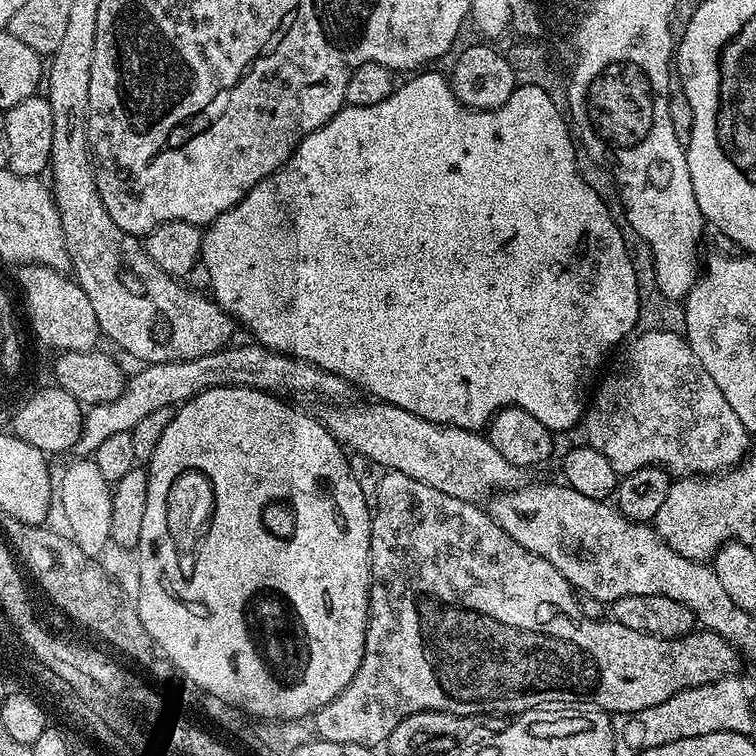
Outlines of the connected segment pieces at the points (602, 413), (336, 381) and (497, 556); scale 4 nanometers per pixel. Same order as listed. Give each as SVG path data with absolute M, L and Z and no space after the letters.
M640 332L624 350L612 368L612 376L605 378L604 385L602 380L595 389L596 397L594 392L582 417L587 443L606 454L618 474L658 467L676 478L710 476L735 468L748 455L750 434L746 426L738 422L738 414L730 410L730 402L722 398L722 390L718 390L714 378L706 374L706 366L698 362L698 354L690 350L681 333Z
M237 343L193 360L143 365L139 369L141 372L136 372L133 376L131 373L130 379L125 383L124 392L118 394L118 398L93 404L84 412L84 425L74 447L75 455L80 458L91 457L98 450L98 446L102 446L103 440L110 438L110 434L131 432L134 426L138 426L138 422L142 422L142 418L146 418L146 414L179 406L205 388L257 388L260 392L273 394L297 392L300 396L321 396L322 399L328 400L324 402L340 402L347 397L344 395L350 391L350 385L342 377L305 360L281 352L271 352L261 344L247 343Z
M387 471L378 487L377 502L372 512L372 533L370 534L370 566L372 581L368 595L368 629L364 643L364 657L358 666L358 674L350 678L348 685L326 706L314 713L314 732L319 739L326 742L342 742L343 744L361 744L367 748L380 746L387 741L390 730L402 722L410 714L418 714L422 710L442 710L450 714L463 716L506 716L522 712L531 712L534 708L545 706L588 706L595 705L600 711L609 714L631 714L641 712L650 706L658 706L666 702L666 698L674 698L687 688L697 688L703 684L713 684L719 680L727 680L737 675L740 668L741 653L733 644L726 642L717 632L693 630L687 636L679 636L677 640L668 640L665 636L642 634L638 630L630 630L630 626L617 624L611 618L591 620L582 614L580 601L568 579L546 558L538 558L530 550L526 550L506 530L494 522L494 518L479 503L450 498L450 494L442 494L442 490L434 490L434 486L426 486L426 482L418 482L414 478L406 478L401 472Z

